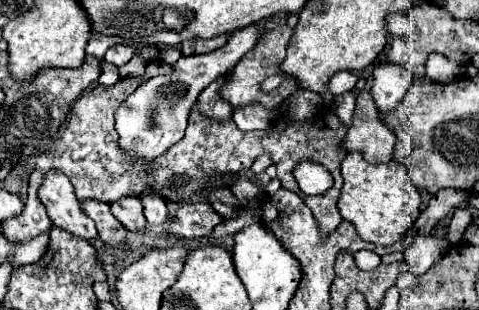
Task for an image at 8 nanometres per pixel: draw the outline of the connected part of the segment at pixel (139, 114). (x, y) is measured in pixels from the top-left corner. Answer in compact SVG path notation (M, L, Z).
M254 25L234 31L228 35L228 43L222 49L216 49L212 53L204 55L192 55L192 57L180 57L172 65L170 75L158 75L148 79L144 85L140 85L118 109L116 109L116 133L120 149L128 151L128 157L138 157L144 163L152 163L156 157L160 157L168 147L172 147L176 141L184 137L184 129L188 125L188 115L192 105L196 103L196 97L202 89L206 89L214 79L222 77L240 61L240 57L252 49L258 41L258 29Z

